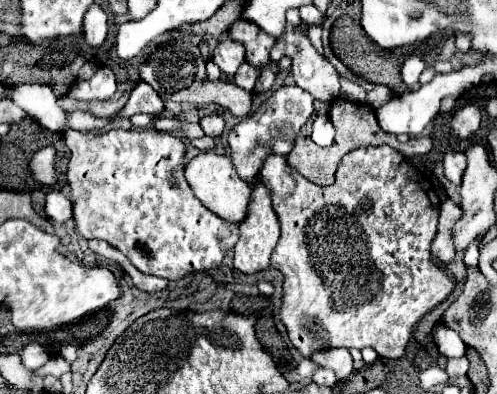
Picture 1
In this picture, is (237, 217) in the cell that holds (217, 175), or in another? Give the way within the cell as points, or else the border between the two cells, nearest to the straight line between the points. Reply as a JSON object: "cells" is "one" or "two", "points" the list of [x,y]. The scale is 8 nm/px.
{"cells":"one","points":[[224,196]]}

